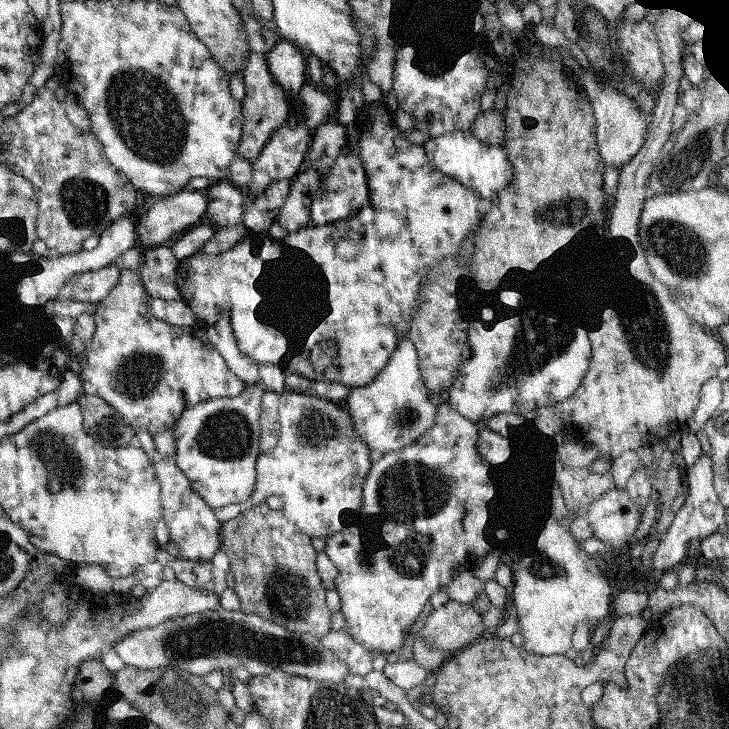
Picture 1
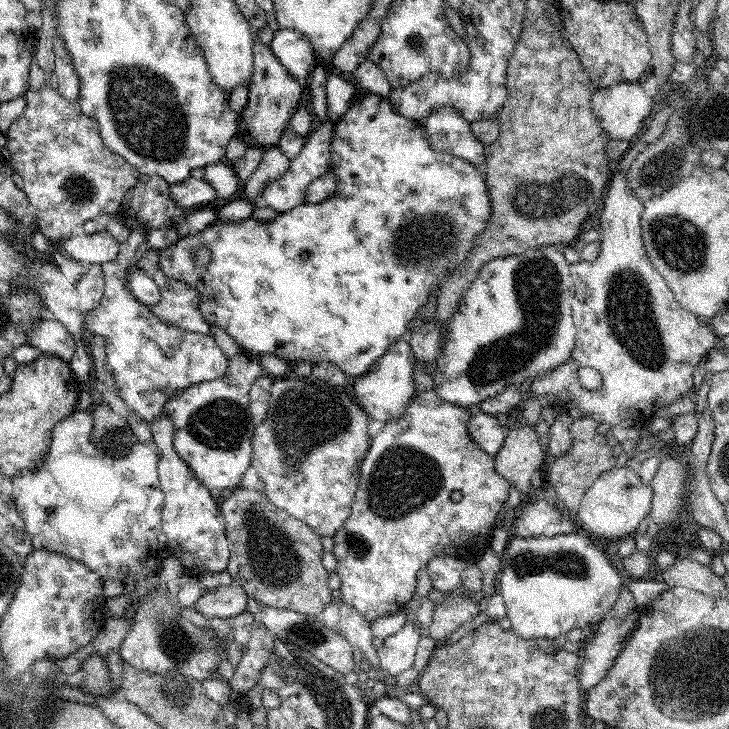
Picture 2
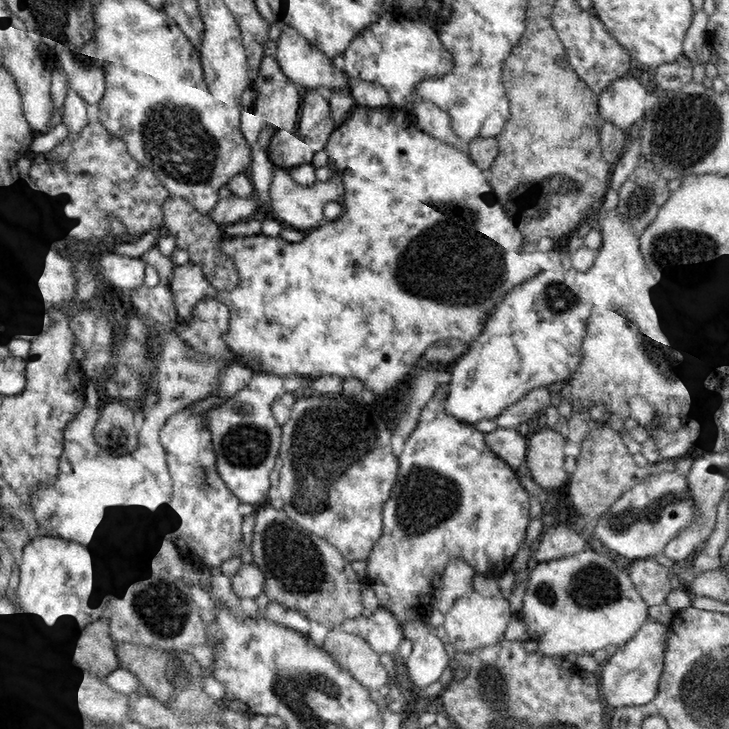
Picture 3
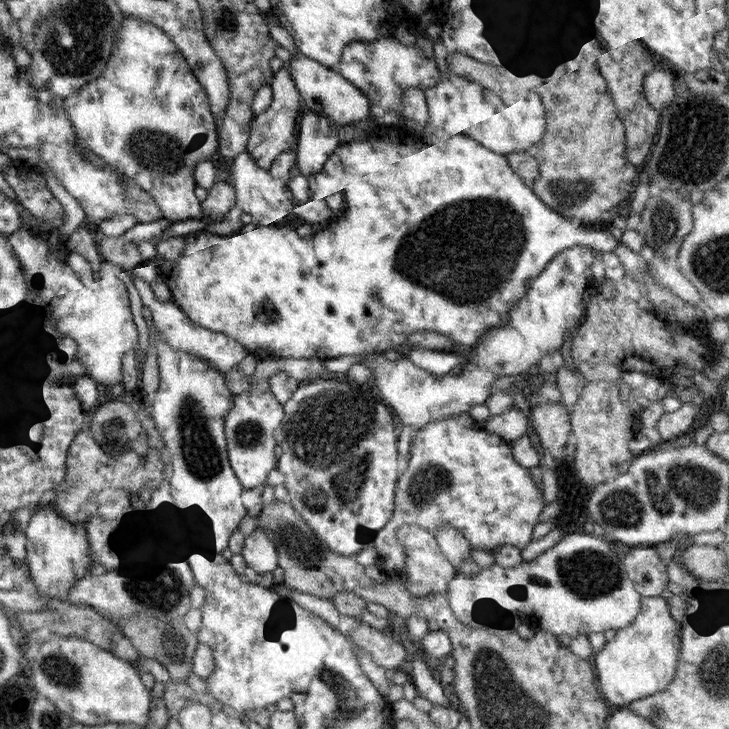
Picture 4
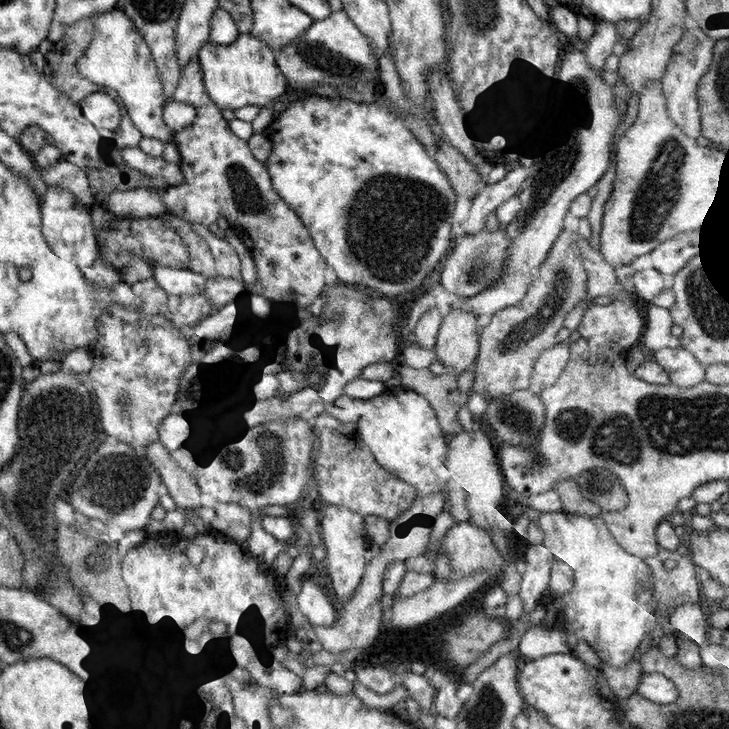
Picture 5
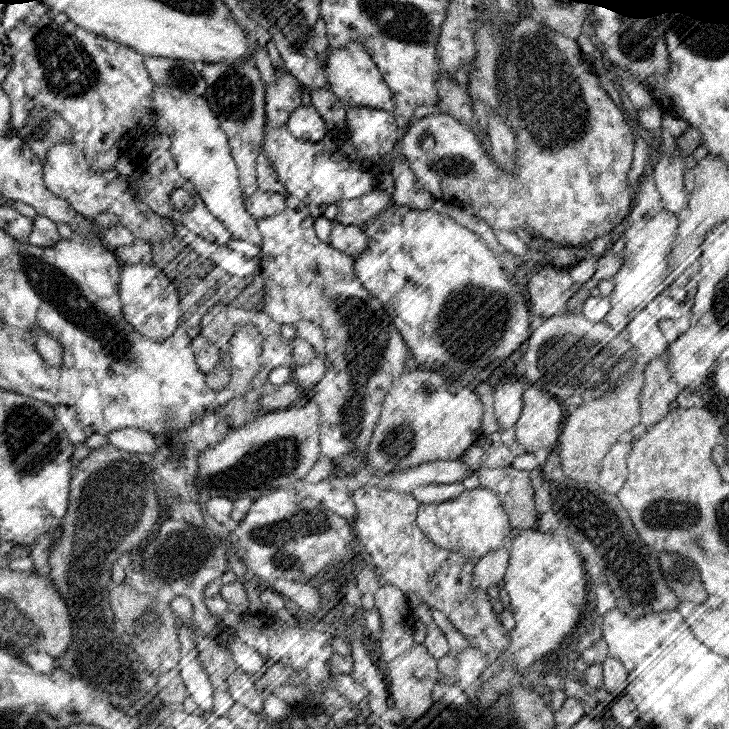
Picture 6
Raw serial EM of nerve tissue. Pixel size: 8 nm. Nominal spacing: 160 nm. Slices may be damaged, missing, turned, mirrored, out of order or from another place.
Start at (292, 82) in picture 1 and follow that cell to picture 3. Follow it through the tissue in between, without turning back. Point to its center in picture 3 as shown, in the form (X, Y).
(306, 65)

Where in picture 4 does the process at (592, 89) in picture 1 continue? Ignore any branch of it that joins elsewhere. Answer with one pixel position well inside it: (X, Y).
(659, 87)

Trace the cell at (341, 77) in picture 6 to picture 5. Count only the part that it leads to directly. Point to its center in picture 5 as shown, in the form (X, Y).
(310, 3)

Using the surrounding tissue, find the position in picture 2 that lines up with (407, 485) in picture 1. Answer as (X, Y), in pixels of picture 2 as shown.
(399, 472)

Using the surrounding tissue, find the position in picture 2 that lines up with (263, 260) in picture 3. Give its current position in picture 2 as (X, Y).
(241, 240)

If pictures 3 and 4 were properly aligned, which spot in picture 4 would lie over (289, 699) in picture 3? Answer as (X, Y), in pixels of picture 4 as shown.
(290, 686)

